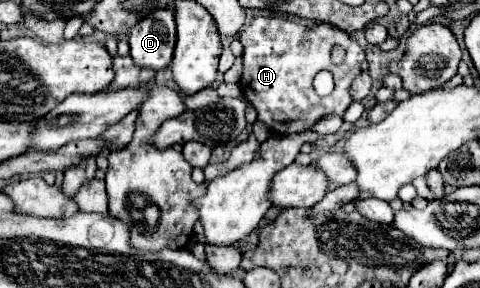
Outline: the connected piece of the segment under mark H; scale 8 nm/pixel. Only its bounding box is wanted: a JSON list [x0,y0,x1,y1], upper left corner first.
[238,17,364,135]

